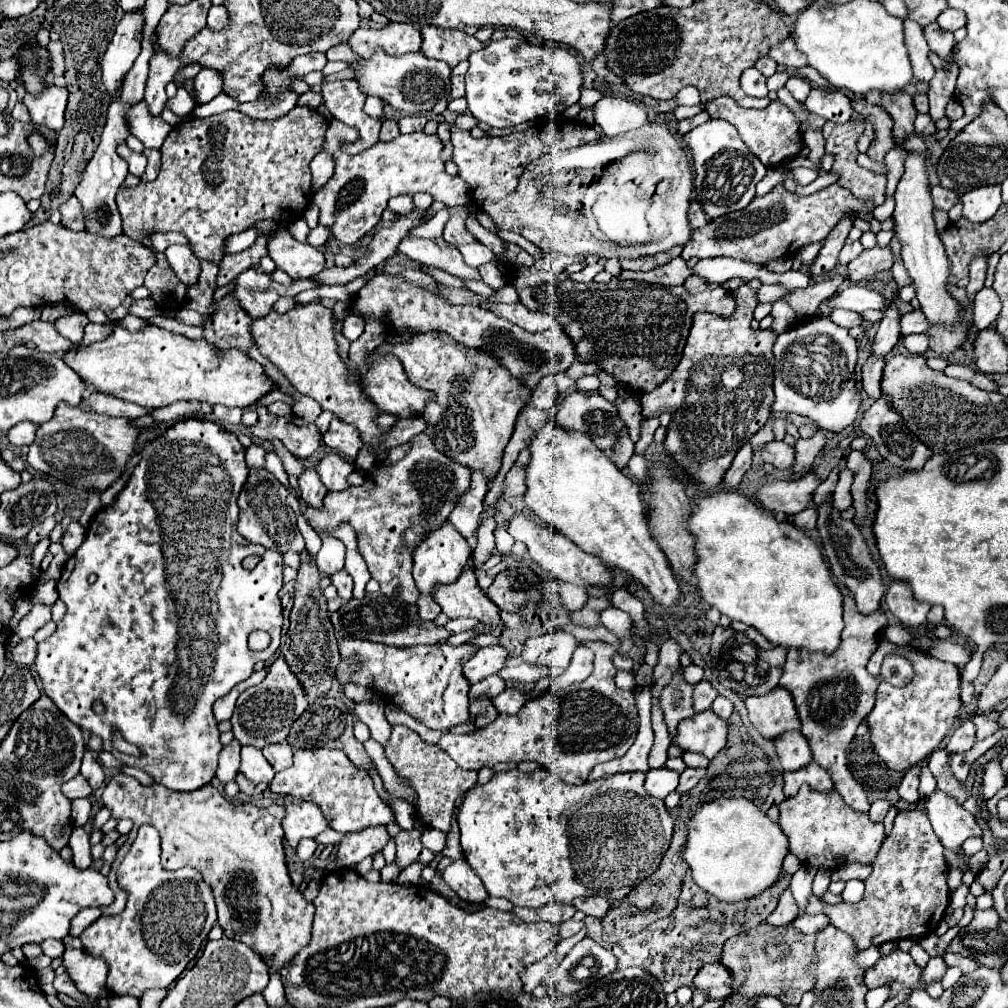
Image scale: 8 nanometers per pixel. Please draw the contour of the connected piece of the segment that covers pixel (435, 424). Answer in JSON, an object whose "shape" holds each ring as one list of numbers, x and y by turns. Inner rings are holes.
{"shape":[[440,332,416,334,400,344,384,342,378,350,390,350,390,354,402,362,414,386,436,392,436,400,430,402,424,412,428,422,426,434,434,446,452,460,472,470,484,470,488,478,494,478,502,452,512,436,514,420,530,400,530,390,526,390,518,378,512,378,504,366,498,366,490,354,470,350],[462,408,466,416,462,416]]}

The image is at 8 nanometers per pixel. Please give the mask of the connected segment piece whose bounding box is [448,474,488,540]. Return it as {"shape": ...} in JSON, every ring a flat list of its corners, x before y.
{"shape":[[472,474,470,490,458,498,456,508,448,518,448,522,454,528,458,528,458,532,468,540,474,538,478,530,478,520,482,514,482,500,486,496,486,490,488,490,486,478,482,478,482,474]]}

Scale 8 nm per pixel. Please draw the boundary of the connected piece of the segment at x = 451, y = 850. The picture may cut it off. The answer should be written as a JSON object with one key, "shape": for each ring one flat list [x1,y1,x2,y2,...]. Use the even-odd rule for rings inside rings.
{"shape":[[461,796,460,798,458,798,458,800,456,800,456,808,454,810,454,820,452,822,452,828,450,832,446,834,446,847,442,851,443,856,449,857,454,861,463,858,463,852,459,842,459,827,456,817,463,797,464,796]]}

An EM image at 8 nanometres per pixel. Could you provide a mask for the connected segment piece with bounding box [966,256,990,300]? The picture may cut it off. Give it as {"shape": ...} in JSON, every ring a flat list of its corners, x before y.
{"shape":[[974,256,970,260,970,284,966,286,968,298,972,300,974,294,978,294,984,288,984,278,986,278,986,268,988,268,988,258,990,256]]}

